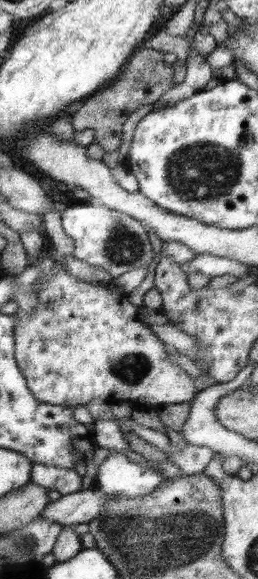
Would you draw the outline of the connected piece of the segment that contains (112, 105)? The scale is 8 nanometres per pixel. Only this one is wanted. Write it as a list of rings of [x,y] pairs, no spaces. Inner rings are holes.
[[[136,49],[113,81],[104,83],[94,95],[67,112],[76,132],[94,129],[96,142],[105,152],[116,151],[121,145],[122,127],[127,117],[141,105],[158,101],[174,86],[174,65],[165,62],[164,54],[155,49]]]

